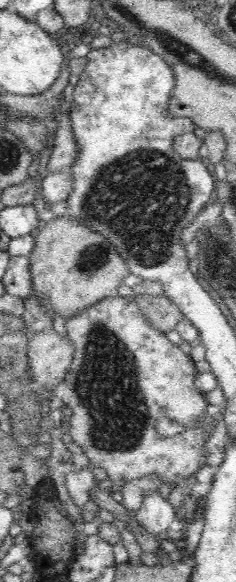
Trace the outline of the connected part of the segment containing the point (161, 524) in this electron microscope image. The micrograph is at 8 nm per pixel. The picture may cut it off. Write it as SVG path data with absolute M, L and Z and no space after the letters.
M158 490L144 496L140 510L135 512L135 520L152 536L165 537L166 530L176 525L174 507Z

